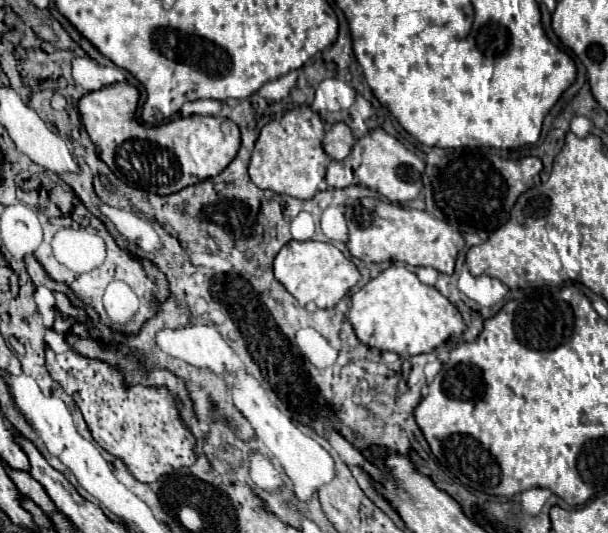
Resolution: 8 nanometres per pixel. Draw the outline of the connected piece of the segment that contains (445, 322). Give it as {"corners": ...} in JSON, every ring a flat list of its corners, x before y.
{"corners":[[391,265,371,279,363,289,353,293,347,315,357,339,379,351,395,351,401,357,429,353,443,345,451,335,463,333,461,313,435,287,423,285,407,267]]}

